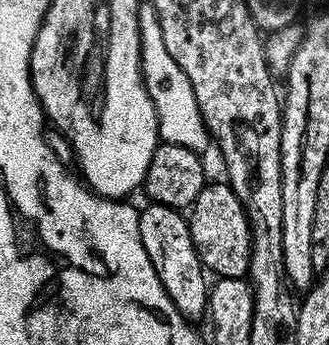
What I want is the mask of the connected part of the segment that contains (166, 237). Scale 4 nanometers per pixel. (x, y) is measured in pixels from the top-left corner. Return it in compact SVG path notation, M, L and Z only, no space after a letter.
M147 203L139 214L139 230L141 247L145 247L145 255L149 255L149 263L153 263L153 271L157 271L161 287L165 287L165 295L173 299L173 307L192 323L199 323L202 317L204 320L209 309L209 280L197 255L197 247L193 247L188 218L180 210Z

